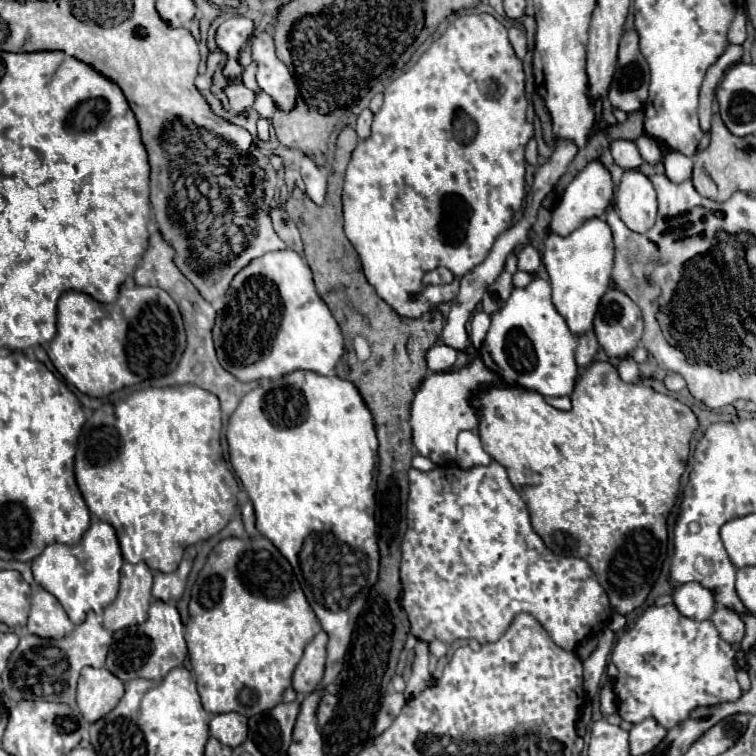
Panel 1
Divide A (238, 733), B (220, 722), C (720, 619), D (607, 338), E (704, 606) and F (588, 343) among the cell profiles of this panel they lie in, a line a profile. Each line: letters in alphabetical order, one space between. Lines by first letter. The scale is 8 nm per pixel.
A B
C
D
E
F

